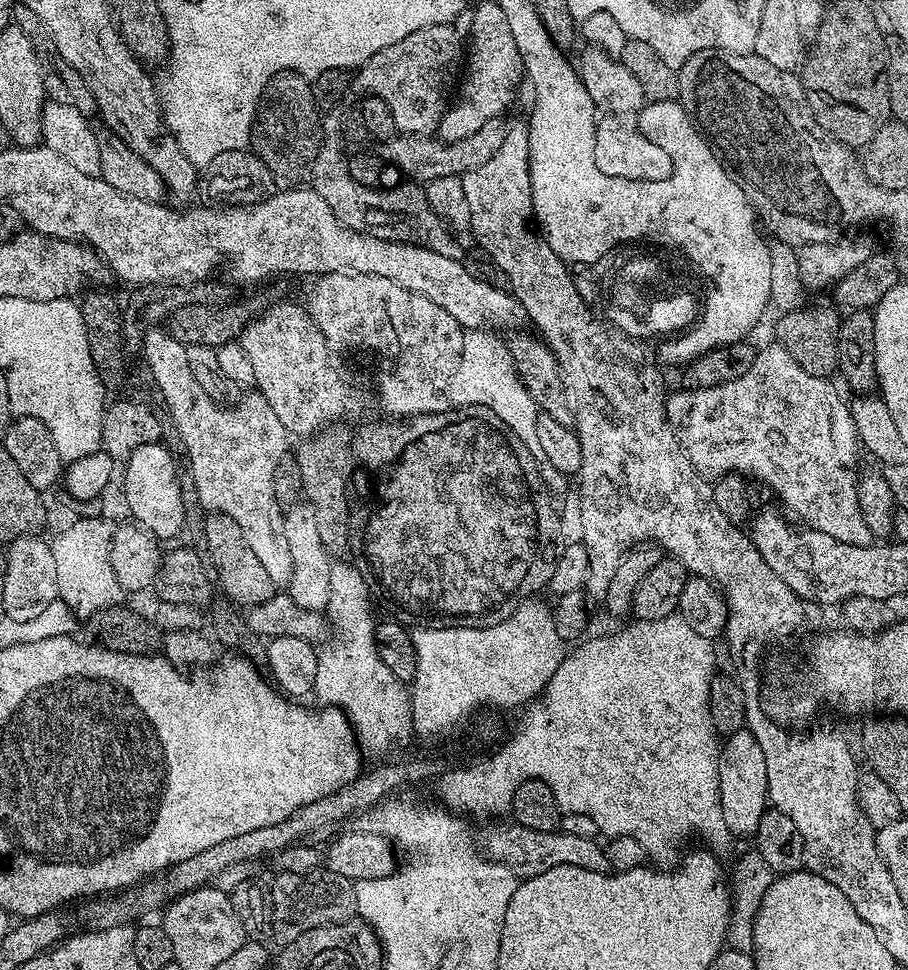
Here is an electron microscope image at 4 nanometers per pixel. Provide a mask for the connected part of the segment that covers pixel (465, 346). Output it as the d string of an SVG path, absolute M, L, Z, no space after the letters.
M469 328L465 331L464 341L462 342L462 358L454 378L450 382L448 391L449 405L465 408L466 406L486 406L486 410L494 410L518 438L530 450L534 462L538 466L540 476L544 483L549 486L555 486L559 480L562 480L562 474L546 458L546 450L542 450L542 442L538 438L538 426L536 417L538 409L534 398L526 390L524 381L518 371L518 365L514 359L514 352L511 347L504 345L504 340L492 330L484 328Z

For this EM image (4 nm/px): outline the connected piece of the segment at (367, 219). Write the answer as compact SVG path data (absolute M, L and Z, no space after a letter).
M339 127L323 133L320 149L312 163L310 186L330 206L340 222L355 232L364 232L374 238L397 240L403 244L417 244L434 250L434 254L446 254L446 258L461 259L462 245L456 239L448 223L433 210L428 193L419 183L404 182L398 188L367 188L352 176L350 159L344 153L346 141Z

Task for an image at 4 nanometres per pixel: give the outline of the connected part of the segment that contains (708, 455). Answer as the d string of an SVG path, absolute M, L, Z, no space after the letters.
M769 342L765 348L761 347L754 358L754 366L742 374L742 378L734 378L734 382L722 382L722 386L710 386L709 388L693 388L691 390L679 390L667 397L664 402L664 413L668 415L668 425L676 434L676 441L680 443L690 463L696 467L696 471L705 478L724 476L728 472L739 472L745 477L757 476L764 484L769 484L778 495L784 499L784 504L796 516L801 516L803 523L816 532L830 534L830 538L838 538L838 542L850 542L850 546L866 546L873 543L874 538L870 534L870 526L866 526L862 518L862 510L856 507L856 481L858 479L858 467L856 468L856 452L858 453L858 441L856 427L849 401L840 397L838 389L832 385L831 379L814 374L806 374L794 358L781 344Z

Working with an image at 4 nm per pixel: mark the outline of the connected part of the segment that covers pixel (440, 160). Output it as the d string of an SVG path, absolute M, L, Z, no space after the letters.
M500 118L486 122L486 126L482 126L482 130L470 134L470 138L462 138L453 144L446 144L432 134L423 136L397 134L379 145L378 156L379 159L396 165L405 177L416 182L427 182L443 176L463 177L464 173L482 166L482 162L489 160L498 150L498 146L502 146L502 138L506 131L504 122Z

